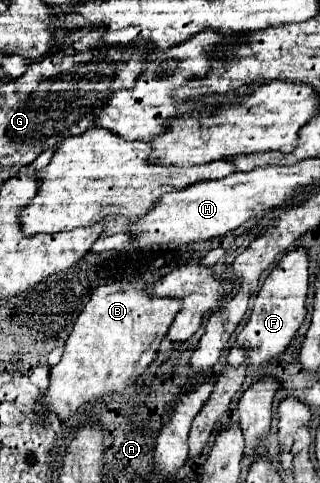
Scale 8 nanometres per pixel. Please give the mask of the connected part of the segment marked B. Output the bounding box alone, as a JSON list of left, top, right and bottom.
[35,283,181,421]

